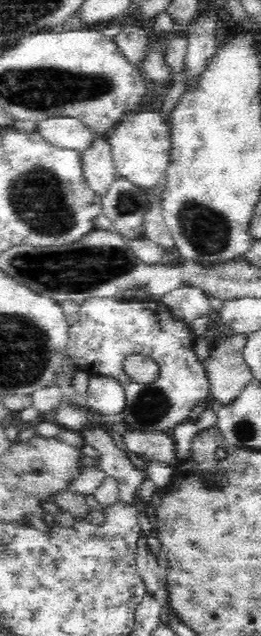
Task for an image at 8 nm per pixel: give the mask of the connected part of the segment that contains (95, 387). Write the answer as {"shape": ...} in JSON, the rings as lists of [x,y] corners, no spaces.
{"shape":[[[89,375],[86,409],[91,414],[116,415],[124,409],[124,389],[112,376]]]}

